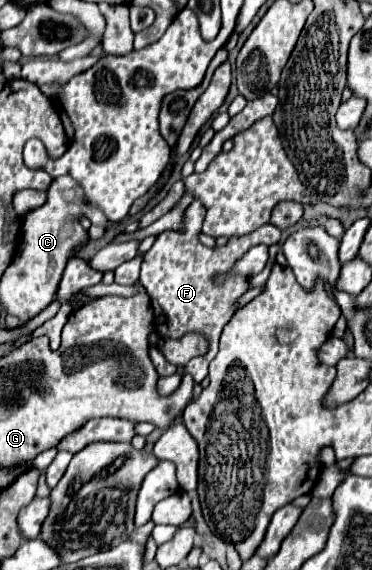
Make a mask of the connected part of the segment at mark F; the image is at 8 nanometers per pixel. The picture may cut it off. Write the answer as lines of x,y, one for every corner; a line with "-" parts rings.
194,200
186,208
184,228
166,230
166,232
158,234
154,246
144,256
142,272
140,272
140,282
146,286
146,290
152,298
156,334
162,340
164,338
180,340
188,332
198,332
210,342
210,350
206,354
196,356
186,364
186,372
192,374
196,384
208,376
208,364
218,352
220,332
234,314
232,304
248,288
248,282
242,276
230,274
222,286
214,284
212,276
216,272
228,272
230,266
234,264
234,260
240,258
250,246
254,246
254,244
270,246
274,242
280,242
280,238
282,238
282,230
278,230
272,222
268,222
266,226
260,226
258,230
254,230
254,234
248,234
242,238
228,238
224,248
206,248
199,240
205,213
206,209
203,204

